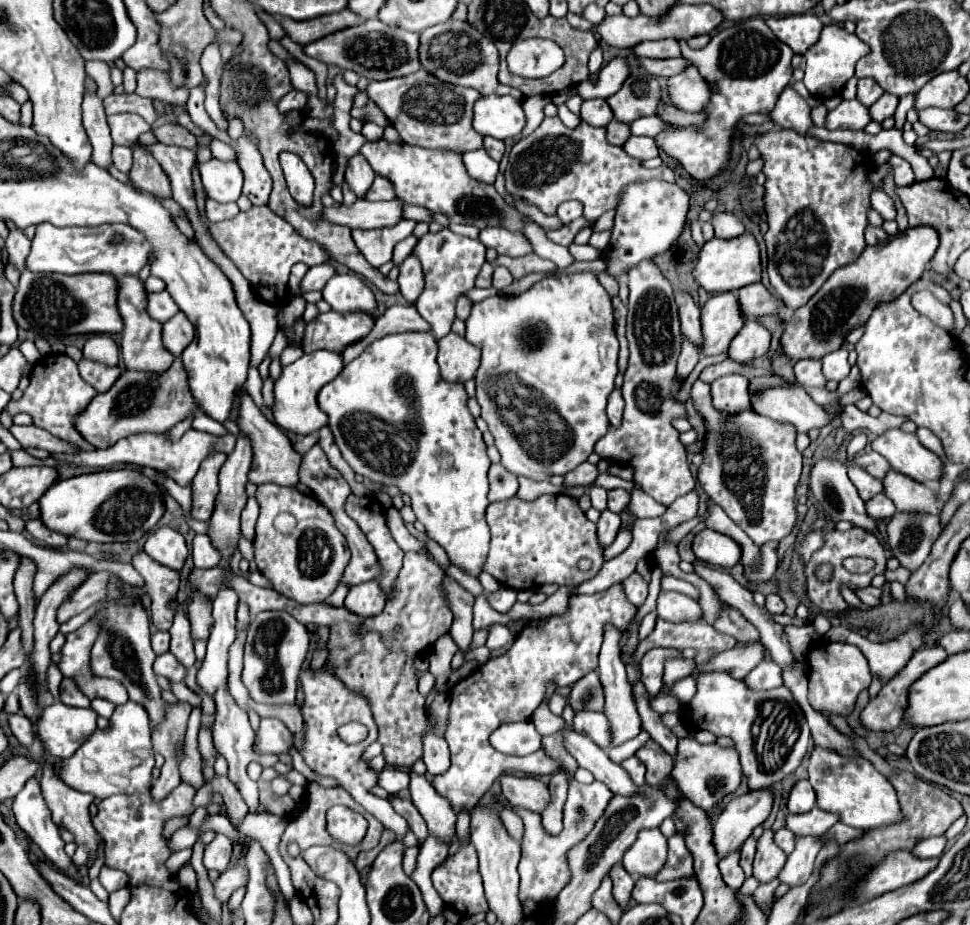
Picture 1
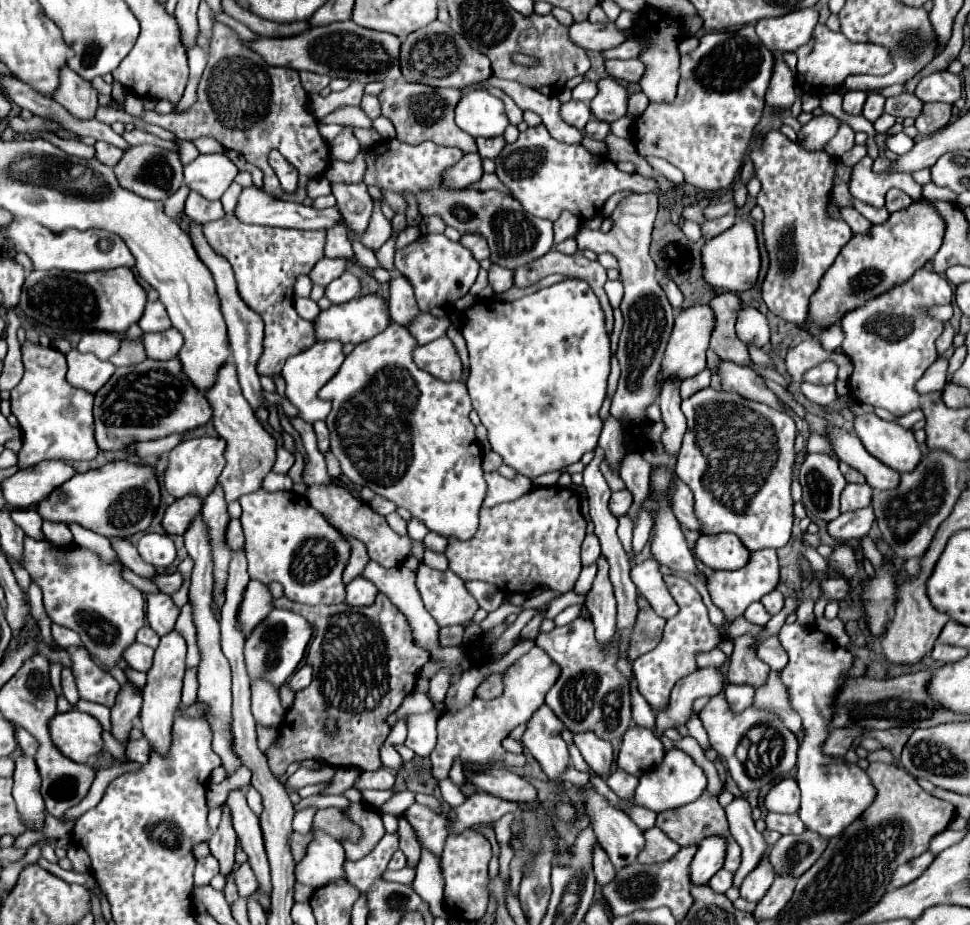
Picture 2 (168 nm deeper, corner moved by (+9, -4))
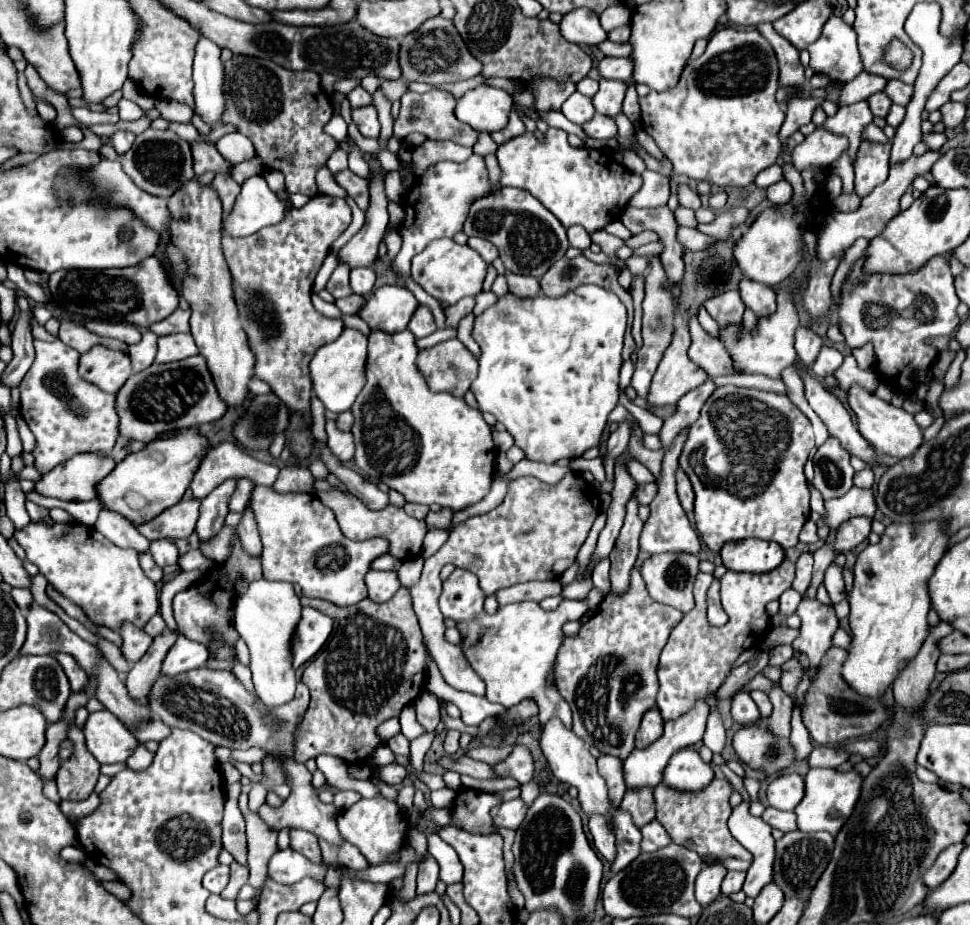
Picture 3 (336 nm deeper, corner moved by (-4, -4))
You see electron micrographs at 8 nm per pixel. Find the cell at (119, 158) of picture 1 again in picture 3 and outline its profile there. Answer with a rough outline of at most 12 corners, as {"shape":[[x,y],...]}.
{"shape":[[117,131],[111,145],[119,155],[131,149],[135,135],[131,131]]}

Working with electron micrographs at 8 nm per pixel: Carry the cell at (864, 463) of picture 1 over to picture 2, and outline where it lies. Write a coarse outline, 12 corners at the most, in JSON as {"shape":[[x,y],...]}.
{"shape":[[840,463],[840,471],[850,483],[866,483],[864,475]]}

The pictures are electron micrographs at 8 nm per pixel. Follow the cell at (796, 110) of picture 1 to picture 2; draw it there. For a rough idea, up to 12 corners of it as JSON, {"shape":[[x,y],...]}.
{"shape":[[776,55],[766,103],[788,111],[794,101],[794,77]]}

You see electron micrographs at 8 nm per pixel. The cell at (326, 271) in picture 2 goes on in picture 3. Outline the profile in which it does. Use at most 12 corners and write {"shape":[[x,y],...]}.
{"shape":[[371,171],[365,225],[339,251],[349,267],[371,265],[389,223],[383,175]]}

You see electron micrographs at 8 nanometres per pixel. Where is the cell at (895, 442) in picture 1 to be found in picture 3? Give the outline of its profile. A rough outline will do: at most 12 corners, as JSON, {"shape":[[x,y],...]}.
{"shape":[[861,385],[847,391],[859,433],[877,453],[903,459],[923,443],[903,407]]}

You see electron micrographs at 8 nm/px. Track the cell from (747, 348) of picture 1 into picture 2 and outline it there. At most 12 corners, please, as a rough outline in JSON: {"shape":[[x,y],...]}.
{"shape":[[742,307],[736,333],[746,347],[770,341],[766,317]]}

